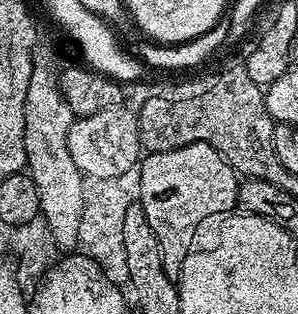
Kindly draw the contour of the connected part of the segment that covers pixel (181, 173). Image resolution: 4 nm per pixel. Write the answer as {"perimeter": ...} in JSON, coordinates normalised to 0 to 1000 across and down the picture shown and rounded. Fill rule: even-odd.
{"perimeter":[[[641,452],[628,465],[601,465],[587,478],[547,478],[544,484],[500,484],[470,513],[473,608],[466,646],[490,675],[493,707],[530,761],[540,790],[547,860],[560,885],[594,895],[607,882],[614,822],[628,822],[628,796],[641,783],[641,758],[668,720],[708,682],[738,675],[779,675],[799,659],[795,605],[802,564],[782,545],[782,532],[758,516],[695,452]]]}

